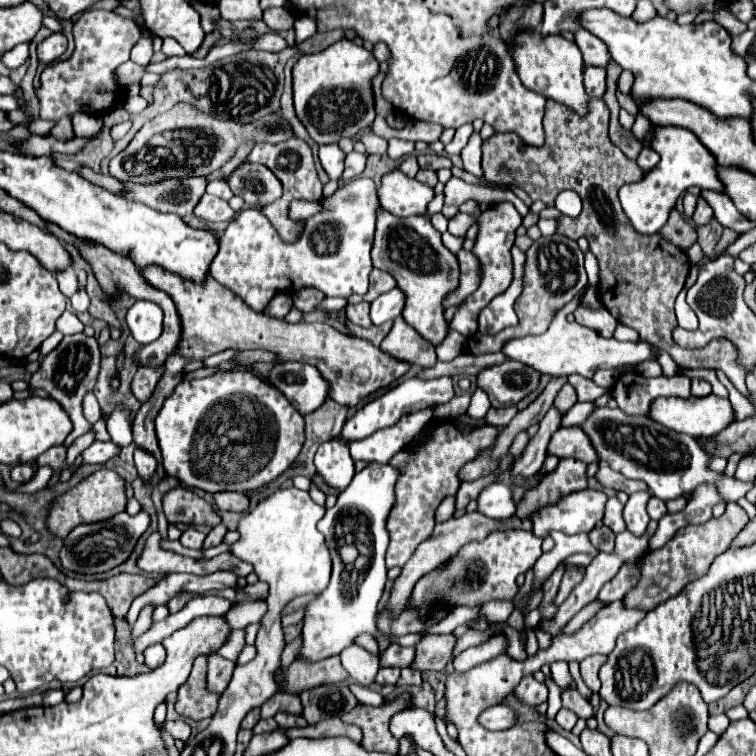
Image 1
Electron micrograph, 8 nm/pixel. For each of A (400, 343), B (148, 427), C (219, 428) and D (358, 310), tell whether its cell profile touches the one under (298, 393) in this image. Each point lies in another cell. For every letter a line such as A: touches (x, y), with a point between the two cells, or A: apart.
A: apart
B: touches (314, 367)
C: touches (287, 399)
D: apart

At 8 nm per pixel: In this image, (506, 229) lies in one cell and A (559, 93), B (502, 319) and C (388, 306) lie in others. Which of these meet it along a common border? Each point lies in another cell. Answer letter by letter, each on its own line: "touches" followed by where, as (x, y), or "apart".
A: apart
B: touches (499, 293)
C: apart

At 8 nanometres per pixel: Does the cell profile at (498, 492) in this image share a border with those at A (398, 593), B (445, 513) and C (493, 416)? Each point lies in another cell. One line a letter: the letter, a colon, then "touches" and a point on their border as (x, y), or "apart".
A: touches (493, 518)
B: apart
C: apart

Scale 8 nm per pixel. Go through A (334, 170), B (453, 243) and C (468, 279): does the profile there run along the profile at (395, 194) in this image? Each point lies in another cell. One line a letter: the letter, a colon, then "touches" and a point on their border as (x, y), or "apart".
A: apart
B: apart
C: apart

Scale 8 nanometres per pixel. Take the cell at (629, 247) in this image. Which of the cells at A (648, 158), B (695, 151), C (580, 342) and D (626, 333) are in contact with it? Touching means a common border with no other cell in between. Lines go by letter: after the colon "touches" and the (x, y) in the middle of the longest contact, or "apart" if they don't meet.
A: touches (639, 166)
B: touches (626, 214)
C: touches (649, 342)
D: touches (631, 327)

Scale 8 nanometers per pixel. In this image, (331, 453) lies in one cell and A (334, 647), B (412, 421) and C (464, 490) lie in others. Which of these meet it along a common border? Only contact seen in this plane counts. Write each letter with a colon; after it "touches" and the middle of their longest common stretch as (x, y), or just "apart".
A: touches (348, 484)
B: touches (349, 451)
C: apart

